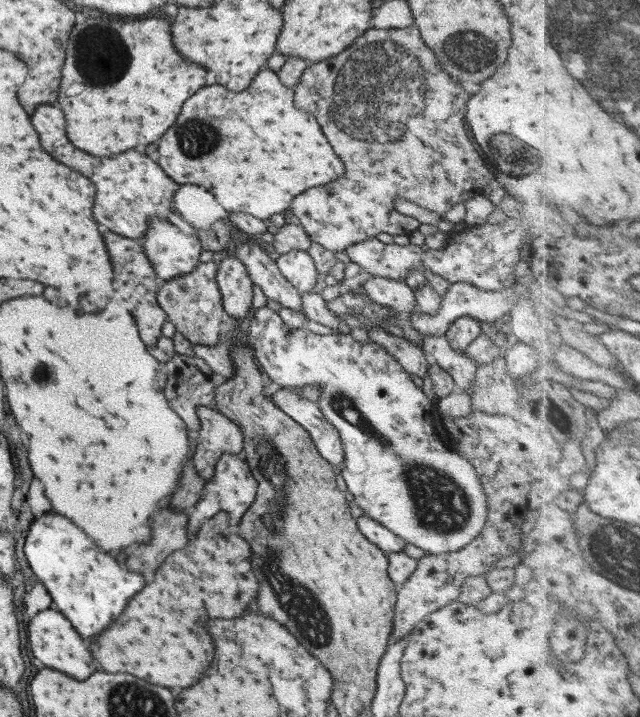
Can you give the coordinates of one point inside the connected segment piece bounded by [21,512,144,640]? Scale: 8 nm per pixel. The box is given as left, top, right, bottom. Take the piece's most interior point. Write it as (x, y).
(91, 589)

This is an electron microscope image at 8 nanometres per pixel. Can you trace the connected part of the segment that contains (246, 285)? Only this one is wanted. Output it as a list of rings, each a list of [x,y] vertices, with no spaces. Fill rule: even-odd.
[[[235,256],[224,258],[217,266],[215,279],[226,316],[244,320],[252,308],[253,282],[245,266]]]

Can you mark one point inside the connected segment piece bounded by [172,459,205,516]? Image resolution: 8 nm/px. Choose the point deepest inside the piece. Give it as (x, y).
(190, 488)

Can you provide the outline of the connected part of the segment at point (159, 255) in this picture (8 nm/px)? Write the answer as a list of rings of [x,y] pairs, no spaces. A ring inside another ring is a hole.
[[[160,217],[151,218],[141,245],[157,276],[165,281],[192,272],[202,251],[196,235],[187,235]]]

